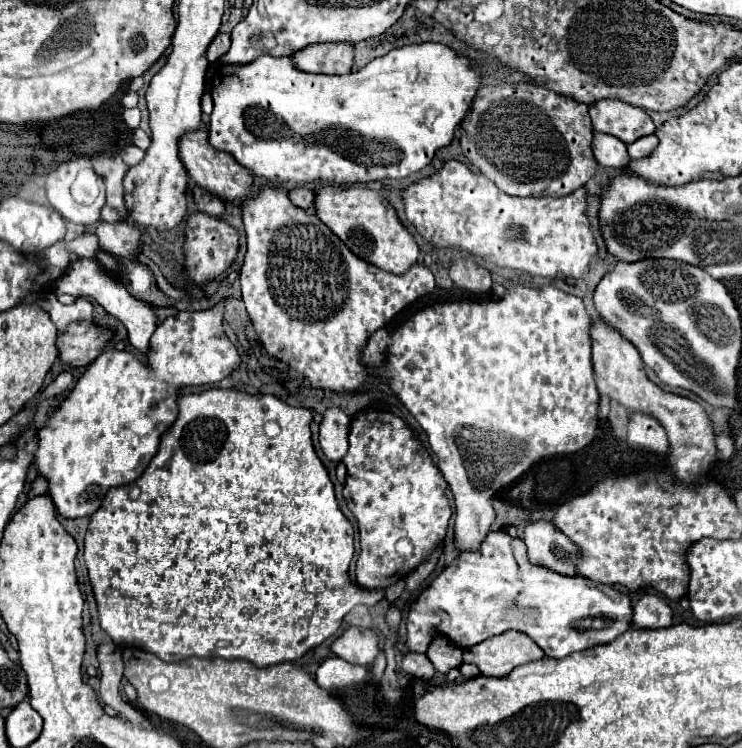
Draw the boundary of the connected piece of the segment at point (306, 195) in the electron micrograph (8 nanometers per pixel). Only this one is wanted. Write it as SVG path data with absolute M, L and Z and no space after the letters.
M294 187L294 189L290 189L290 199L296 207L310 209L314 203L314 191L310 191L308 187Z

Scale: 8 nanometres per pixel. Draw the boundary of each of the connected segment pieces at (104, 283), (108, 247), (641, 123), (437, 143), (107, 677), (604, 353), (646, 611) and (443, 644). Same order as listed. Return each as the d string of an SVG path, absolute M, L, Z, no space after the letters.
M78 259L74 263L70 263L70 267L66 269L64 277L56 281L56 287L54 287L54 293L60 295L60 293L70 293L74 297L92 297L96 299L96 303L100 303L104 307L106 313L114 315L128 331L128 341L132 343L134 349L138 349L142 355L146 355L146 349L150 345L150 337L154 335L156 327L158 327L158 319L156 319L156 313L154 309L144 303L144 301L138 301L134 299L114 277L106 275L98 263L94 259Z
M100 221L96 227L96 237L100 247L116 257L136 261L140 255L140 229L128 221L120 223L106 223Z
M600 99L588 105L594 131L618 137L624 143L654 133L654 123L648 113L640 107L632 107L620 99Z
M418 43L418 45L406 45L400 49L390 51L384 57L378 57L370 61L366 67L362 67L356 73L348 75L306 75L304 71L298 71L292 67L290 57L278 57L262 55L246 65L222 65L218 75L212 81L212 101L214 111L210 115L210 143L218 151L230 153L242 167L250 169L256 175L266 177L272 183L290 183L290 185L304 185L304 183L326 183L326 185L354 185L354 183L368 183L368 181L380 181L380 179L404 179L420 169L424 169L432 159L434 153L442 147L448 147L454 139L454 131L460 127L460 123L466 119L466 115L472 111L472 101L482 87L482 73L474 69L468 57L456 53L454 49L442 45L442 43Z
M112 641L100 643L96 647L98 663L100 663L100 697L106 705L114 707L120 717L128 719L134 725L140 725L144 721L142 713L136 711L130 703L126 703L120 695L120 679L124 671L122 663L122 651Z
M602 317L592 319L590 339L592 339L592 363L594 363L596 385L600 395L608 395L610 399L624 405L630 413L642 411L642 413L650 413L658 417L658 421L662 423L670 439L670 455L668 455L670 469L680 481L694 483L704 473L708 473L708 469L718 457L718 451L714 445L712 423L706 411L702 409L702 405L698 405L692 399L668 393L660 389L658 385L654 385L642 369L644 363L640 359L638 349L628 339L624 339L622 333L610 327Z
M644 593L632 609L634 629L662 629L672 625L672 609L666 599L654 593Z
M434 639L432 645L428 647L428 659L432 659L432 665L436 667L438 673L446 675L448 671L456 669L462 665L462 649L458 649L456 645L452 645L446 639Z

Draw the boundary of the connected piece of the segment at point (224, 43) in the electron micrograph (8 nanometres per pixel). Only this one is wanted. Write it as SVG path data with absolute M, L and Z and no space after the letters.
M218 33L218 35L214 37L214 41L210 43L210 47L208 47L208 51L206 51L206 57L208 57L210 63L214 63L214 61L218 61L228 49L230 49L230 35L228 35L228 33Z

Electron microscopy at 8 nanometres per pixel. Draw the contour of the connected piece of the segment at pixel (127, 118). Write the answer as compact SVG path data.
M130 108L123 111L122 117L125 123L133 130L136 130L140 126L141 112L139 108Z

